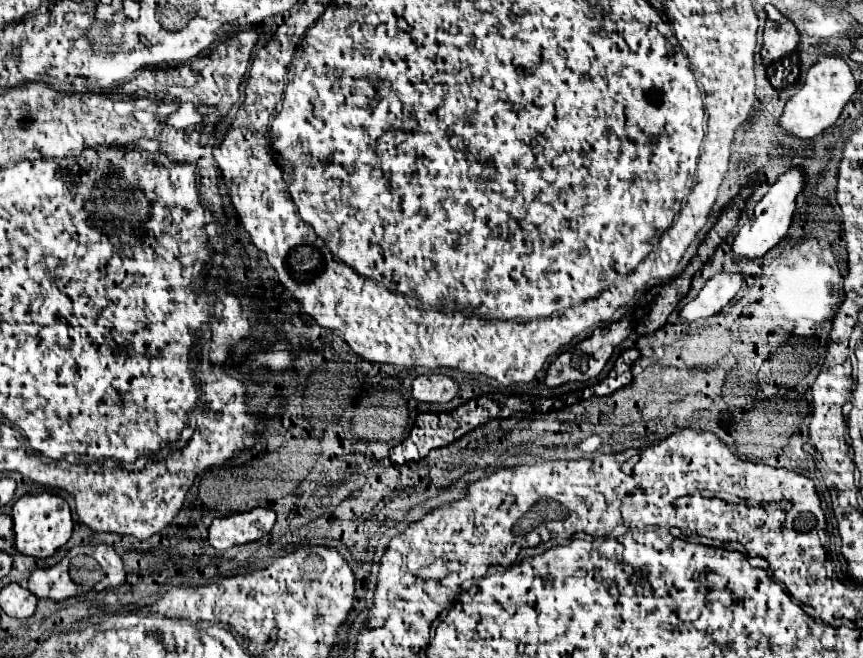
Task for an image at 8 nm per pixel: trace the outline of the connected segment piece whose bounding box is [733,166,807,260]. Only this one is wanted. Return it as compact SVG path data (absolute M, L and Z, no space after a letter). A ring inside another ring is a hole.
M795 166L791 170L787 170L785 174L781 174L777 178L777 182L769 188L769 192L757 202L755 212L751 216L751 220L739 228L735 240L733 240L733 258L741 260L741 258L761 258L767 250L771 250L781 238L785 238L785 234L791 228L793 222L793 214L795 214L795 200L801 194L801 190L807 184L807 172L801 166Z

